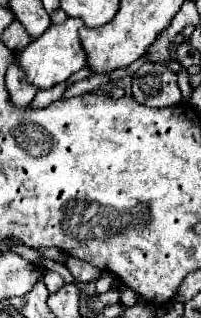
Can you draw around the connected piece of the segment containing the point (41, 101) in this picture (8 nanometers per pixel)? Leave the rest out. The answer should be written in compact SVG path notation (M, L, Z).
M56 84L56 86L48 88L48 90L38 90L38 94L34 96L34 100L32 100L32 104L30 104L30 106L34 106L34 108L50 106L52 102L56 102L56 100L60 100L60 98L62 98L64 90L66 90L66 84Z

